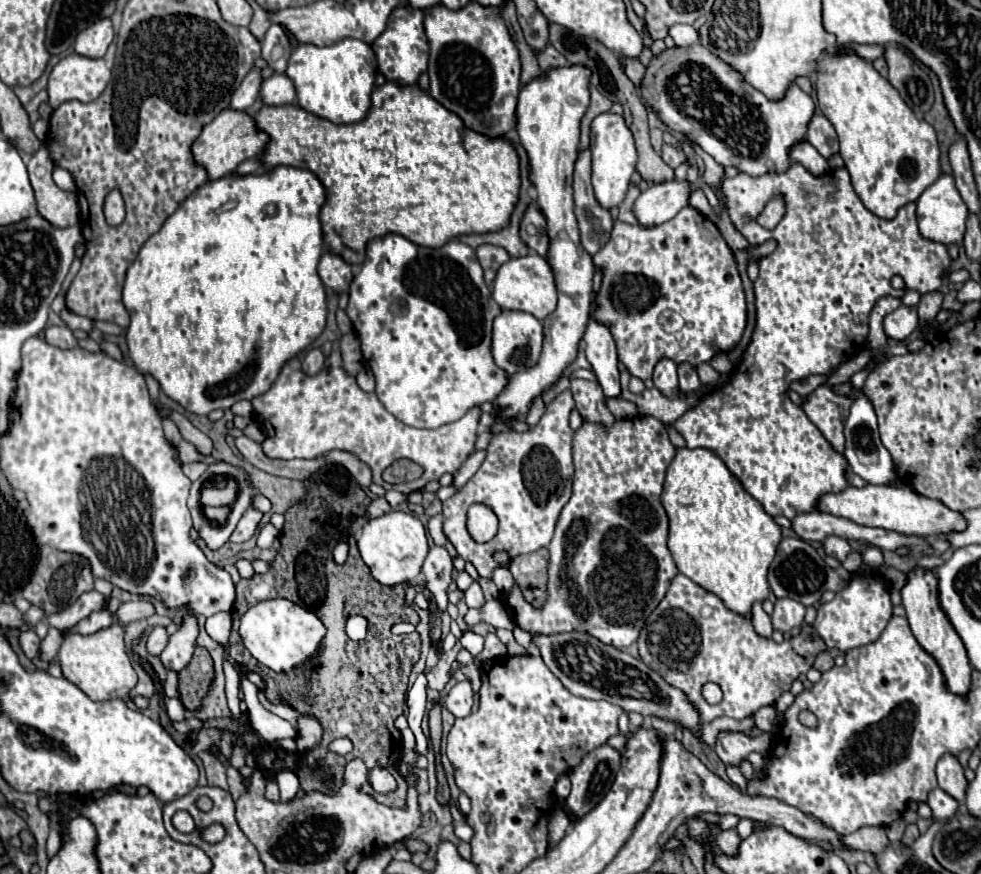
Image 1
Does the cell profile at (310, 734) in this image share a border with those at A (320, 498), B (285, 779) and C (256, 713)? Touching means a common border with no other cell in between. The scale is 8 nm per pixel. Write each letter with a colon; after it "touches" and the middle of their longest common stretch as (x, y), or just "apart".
A: touches (321, 729)
B: apart
C: touches (296, 731)

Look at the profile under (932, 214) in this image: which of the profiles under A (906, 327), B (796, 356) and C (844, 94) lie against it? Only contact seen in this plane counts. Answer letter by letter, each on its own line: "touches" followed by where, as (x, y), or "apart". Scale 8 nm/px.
A: apart
B: touches (920, 233)
C: touches (928, 186)

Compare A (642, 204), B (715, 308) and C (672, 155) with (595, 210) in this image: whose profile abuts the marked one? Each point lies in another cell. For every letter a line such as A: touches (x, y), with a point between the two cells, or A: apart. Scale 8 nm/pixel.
A: apart
B: touches (609, 238)
C: apart

